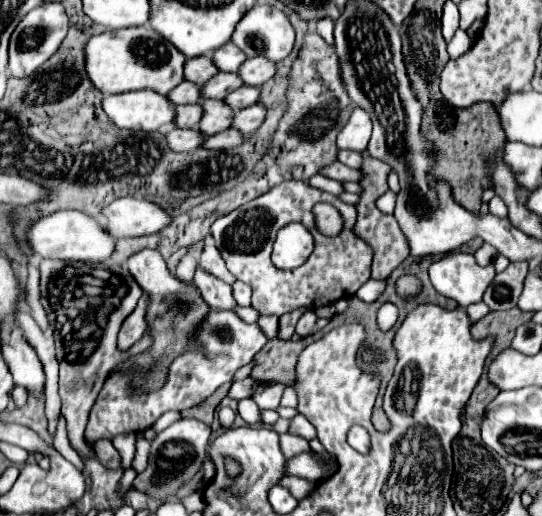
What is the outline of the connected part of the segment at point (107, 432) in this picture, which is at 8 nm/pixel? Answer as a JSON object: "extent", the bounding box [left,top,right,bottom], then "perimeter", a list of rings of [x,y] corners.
{"extent":[86,310,268,440],"perimeter":[[[212,310],[204,320],[204,324],[200,326],[200,330],[196,332],[196,342],[198,348],[186,352],[184,356],[178,356],[172,362],[168,372],[168,382],[162,390],[150,394],[132,394],[126,390],[130,378],[128,374],[108,376],[96,404],[92,406],[90,420],[86,426],[86,438],[112,440],[114,436],[124,432],[144,432],[168,410],[180,412],[202,404],[216,388],[220,388],[224,382],[230,382],[238,368],[250,364],[254,354],[268,342],[268,338],[258,324],[248,324],[242,318],[238,318],[234,312]]]}

